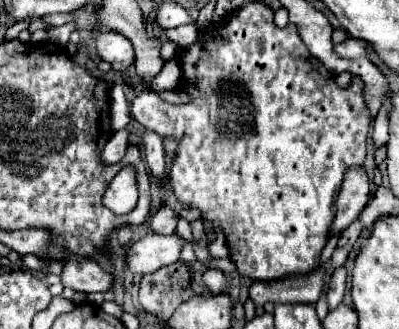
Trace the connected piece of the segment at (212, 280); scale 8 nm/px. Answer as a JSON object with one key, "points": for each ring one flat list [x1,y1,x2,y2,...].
{"points":[[207,270,207,272,205,272,205,284,207,284,215,294,219,294,219,292,223,292,223,290,227,288,227,278,223,276,221,270]]}

